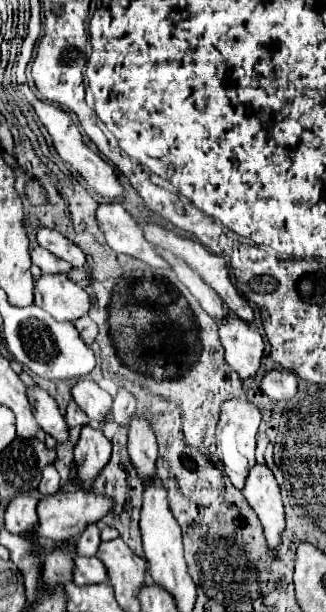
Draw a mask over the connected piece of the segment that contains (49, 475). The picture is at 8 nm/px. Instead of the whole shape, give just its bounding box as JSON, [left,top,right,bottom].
[38,466,60,496]

